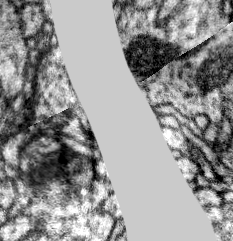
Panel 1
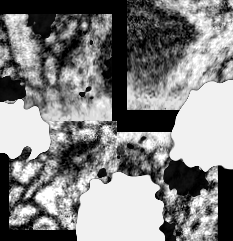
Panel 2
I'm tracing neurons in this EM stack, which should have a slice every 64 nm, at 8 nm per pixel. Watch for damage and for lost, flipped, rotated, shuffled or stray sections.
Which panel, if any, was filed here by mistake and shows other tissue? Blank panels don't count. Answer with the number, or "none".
none

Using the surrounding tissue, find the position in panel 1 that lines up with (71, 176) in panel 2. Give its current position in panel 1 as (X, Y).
(39, 190)

